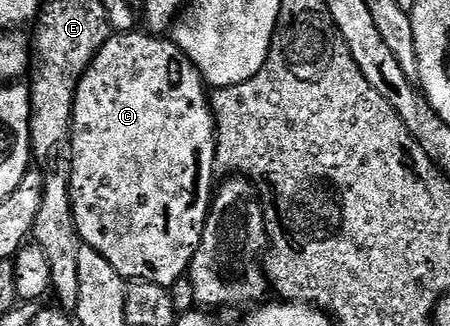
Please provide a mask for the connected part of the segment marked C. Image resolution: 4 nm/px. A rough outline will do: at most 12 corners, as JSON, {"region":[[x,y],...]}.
{"region":[[111,35],[74,99],[74,228],[127,282],[187,275],[216,195],[207,85]]}

